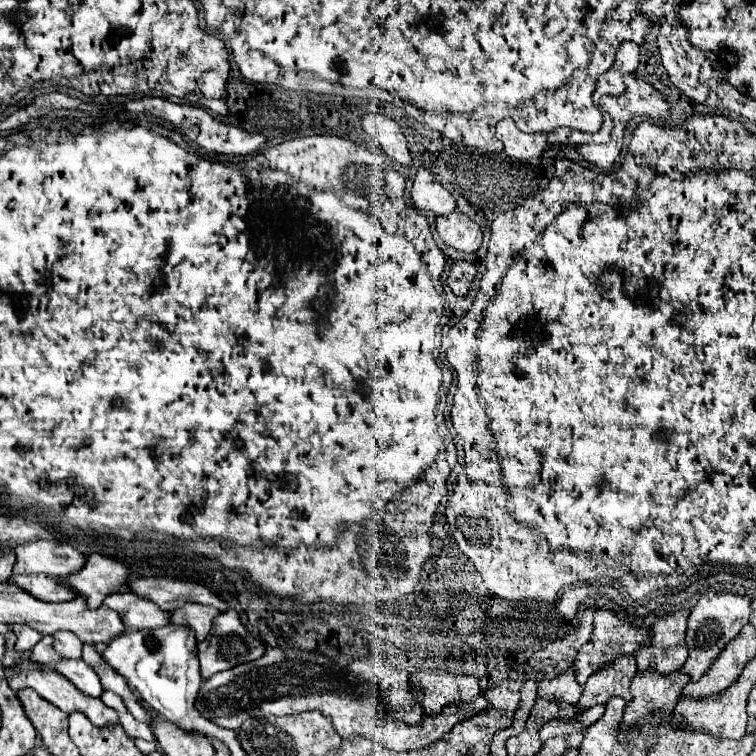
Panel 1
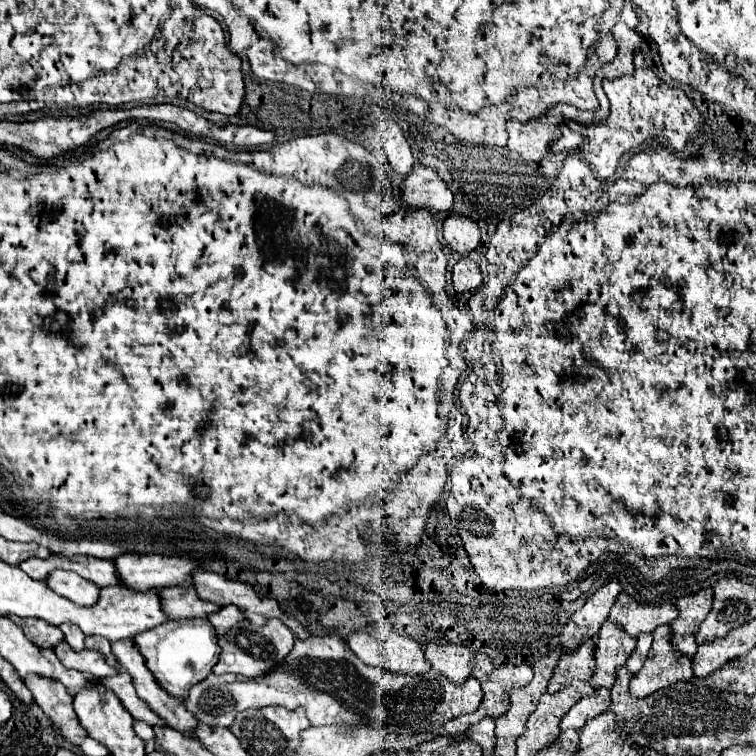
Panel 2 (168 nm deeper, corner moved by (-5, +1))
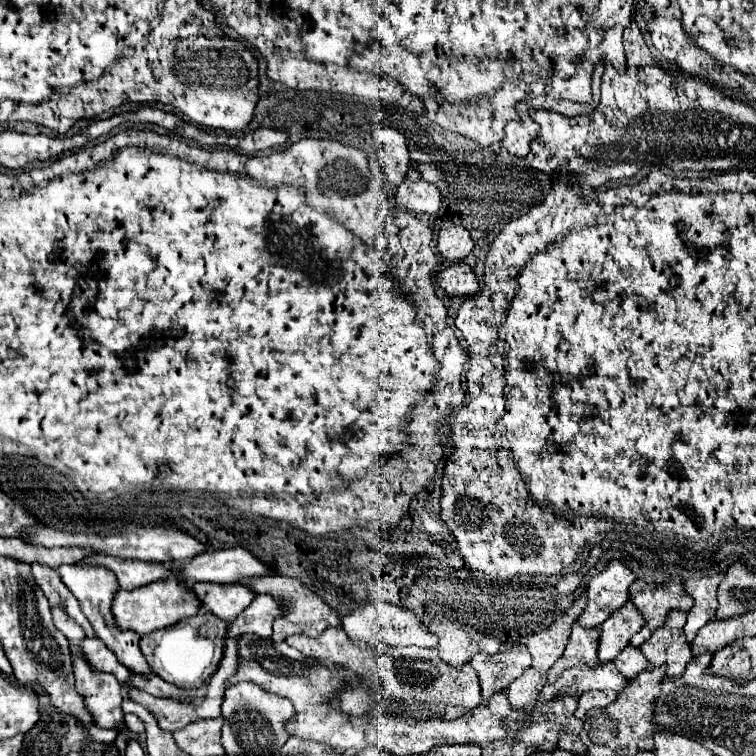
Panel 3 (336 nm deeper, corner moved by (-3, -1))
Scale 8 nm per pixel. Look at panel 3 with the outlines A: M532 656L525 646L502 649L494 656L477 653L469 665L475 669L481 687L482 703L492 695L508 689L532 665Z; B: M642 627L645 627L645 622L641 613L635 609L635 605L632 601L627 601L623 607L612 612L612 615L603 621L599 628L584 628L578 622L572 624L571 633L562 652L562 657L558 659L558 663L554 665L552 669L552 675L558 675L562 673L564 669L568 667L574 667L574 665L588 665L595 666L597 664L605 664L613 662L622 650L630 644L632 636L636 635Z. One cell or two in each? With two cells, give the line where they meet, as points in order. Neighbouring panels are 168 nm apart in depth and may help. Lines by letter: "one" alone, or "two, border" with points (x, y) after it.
A: one
B: two, border (599, 627), (596, 650), (598, 663)

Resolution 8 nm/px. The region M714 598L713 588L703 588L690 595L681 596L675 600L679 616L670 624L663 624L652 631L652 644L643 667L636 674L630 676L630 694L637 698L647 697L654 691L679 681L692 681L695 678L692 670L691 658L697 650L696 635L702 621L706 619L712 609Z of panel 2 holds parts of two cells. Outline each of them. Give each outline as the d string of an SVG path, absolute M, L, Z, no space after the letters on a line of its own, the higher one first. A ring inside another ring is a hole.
M703 588L690 595L681 596L675 600L679 616L669 625L672 627L671 641L679 651L692 658L697 650L696 635L702 621L712 609L714 598L713 588Z
M659 625L651 635L653 640L643 667L630 676L629 691L637 698L647 697L670 684L695 678L691 657L684 655L671 641L671 625Z

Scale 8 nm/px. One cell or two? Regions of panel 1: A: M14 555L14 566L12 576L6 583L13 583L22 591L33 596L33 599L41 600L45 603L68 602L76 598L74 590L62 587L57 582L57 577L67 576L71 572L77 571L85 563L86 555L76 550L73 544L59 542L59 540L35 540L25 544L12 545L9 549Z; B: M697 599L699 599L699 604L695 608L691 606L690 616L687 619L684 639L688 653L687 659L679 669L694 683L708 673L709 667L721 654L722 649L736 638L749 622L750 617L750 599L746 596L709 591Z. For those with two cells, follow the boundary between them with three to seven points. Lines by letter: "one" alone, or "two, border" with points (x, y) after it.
A: two, border (12, 574), (42, 572), (55, 579)
B: one

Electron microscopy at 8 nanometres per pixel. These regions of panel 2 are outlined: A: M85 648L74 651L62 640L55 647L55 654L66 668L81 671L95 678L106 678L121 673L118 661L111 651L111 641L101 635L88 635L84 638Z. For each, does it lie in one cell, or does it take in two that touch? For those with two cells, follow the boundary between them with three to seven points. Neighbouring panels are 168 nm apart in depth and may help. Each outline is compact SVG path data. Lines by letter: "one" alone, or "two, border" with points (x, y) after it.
A: two, border (84, 648), (97, 650), (110, 664), (119, 667)

